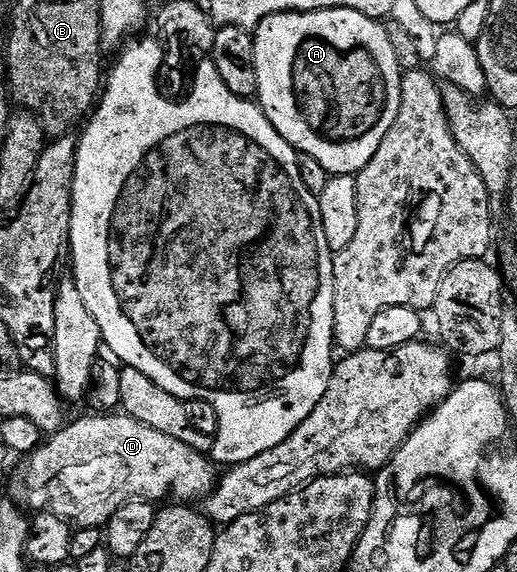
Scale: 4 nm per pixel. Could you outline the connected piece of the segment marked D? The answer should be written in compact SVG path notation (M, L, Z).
M95 412L92 418L68 421L63 429L50 435L34 451L26 455L23 486L27 489L27 502L35 512L50 512L76 527L102 527L123 502L146 500L156 504L165 500L187 500L211 493L217 485L216 463L202 449L175 439L165 432L139 423L124 412Z

